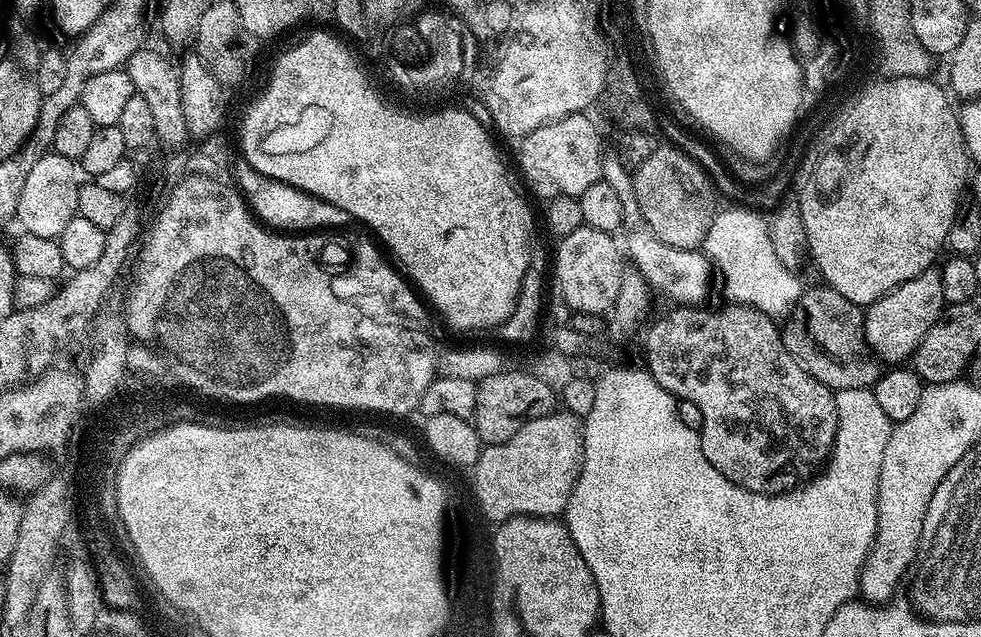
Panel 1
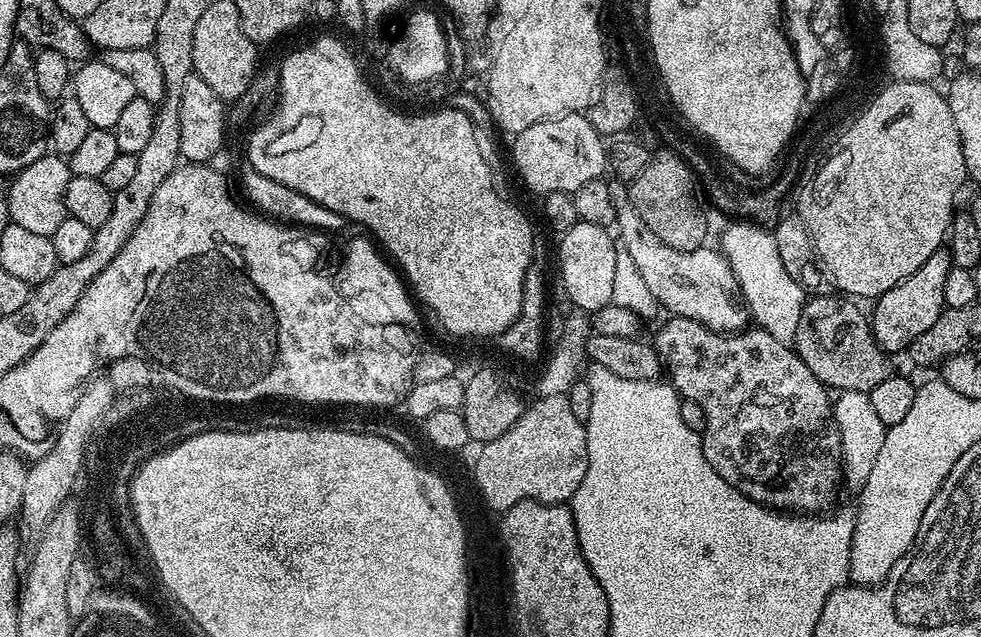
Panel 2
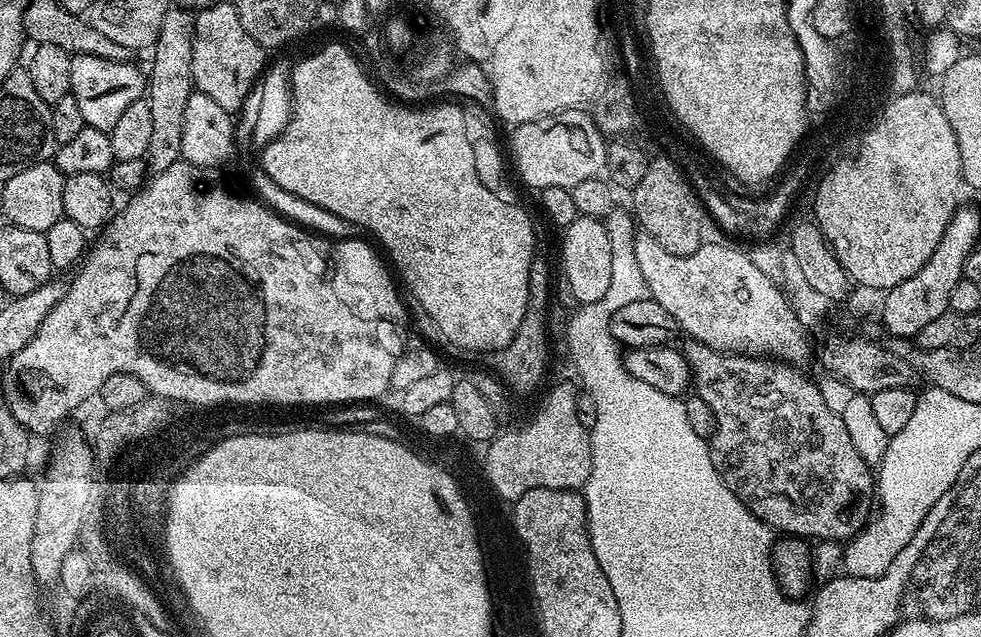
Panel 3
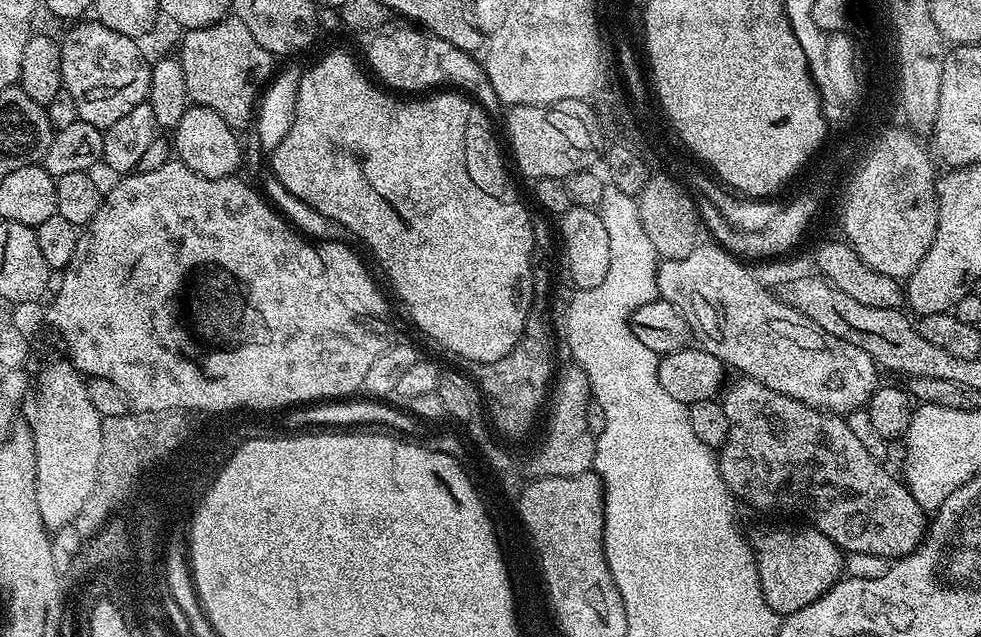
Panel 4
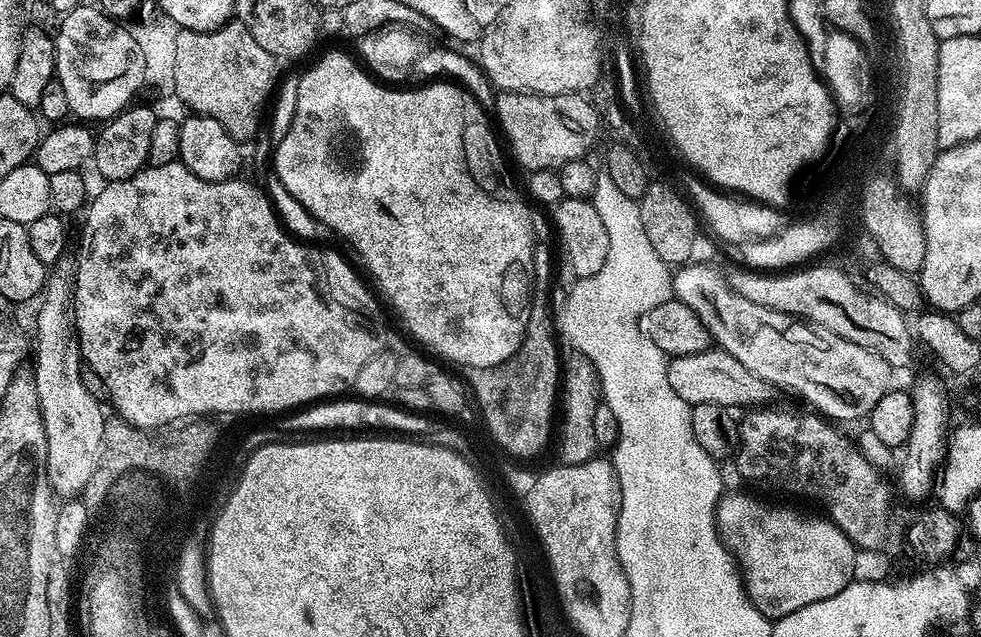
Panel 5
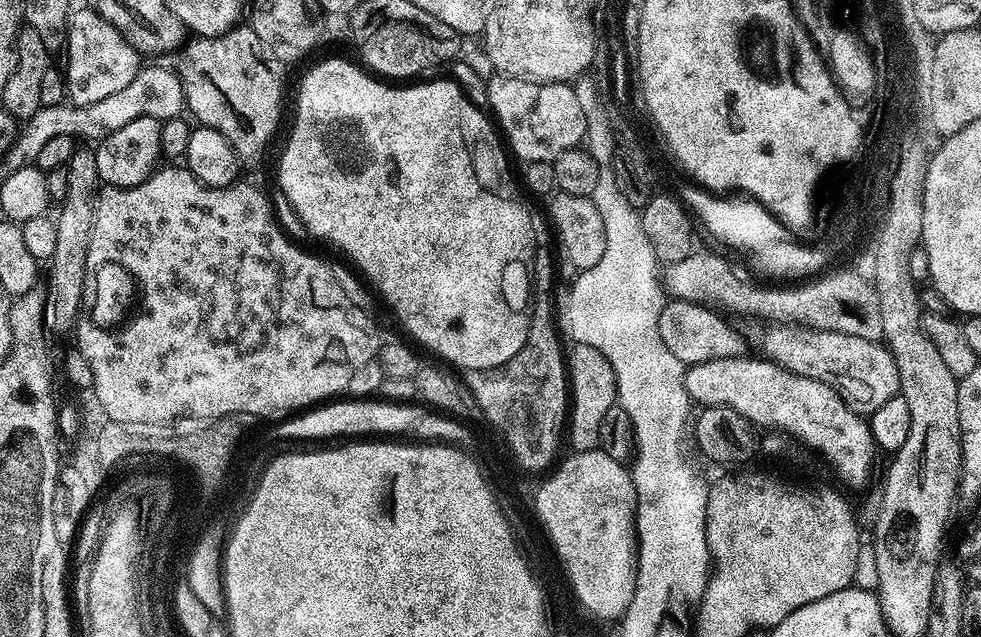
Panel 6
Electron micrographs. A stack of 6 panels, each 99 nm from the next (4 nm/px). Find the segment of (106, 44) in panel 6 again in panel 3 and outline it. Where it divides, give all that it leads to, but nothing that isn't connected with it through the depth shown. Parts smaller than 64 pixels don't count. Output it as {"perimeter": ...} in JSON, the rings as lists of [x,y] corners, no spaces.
{"perimeter":[[[77,56],[70,70],[72,90],[70,95],[78,98],[82,118],[89,128],[111,133],[118,118],[129,108],[130,102],[141,99],[146,92],[146,76],[128,60],[109,60],[106,56]]]}

